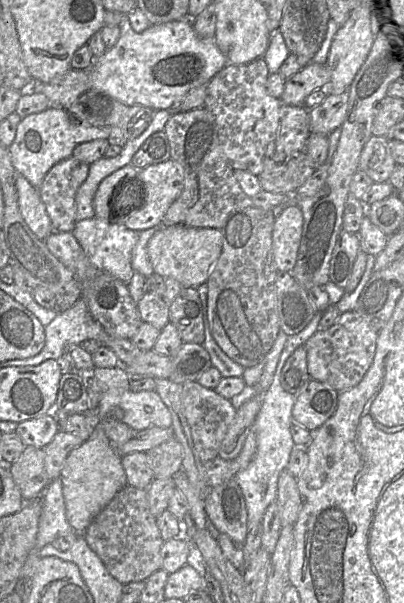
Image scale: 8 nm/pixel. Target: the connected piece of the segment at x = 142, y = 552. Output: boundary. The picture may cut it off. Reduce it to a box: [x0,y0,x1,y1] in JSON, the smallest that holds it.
[84,485,161,585]

